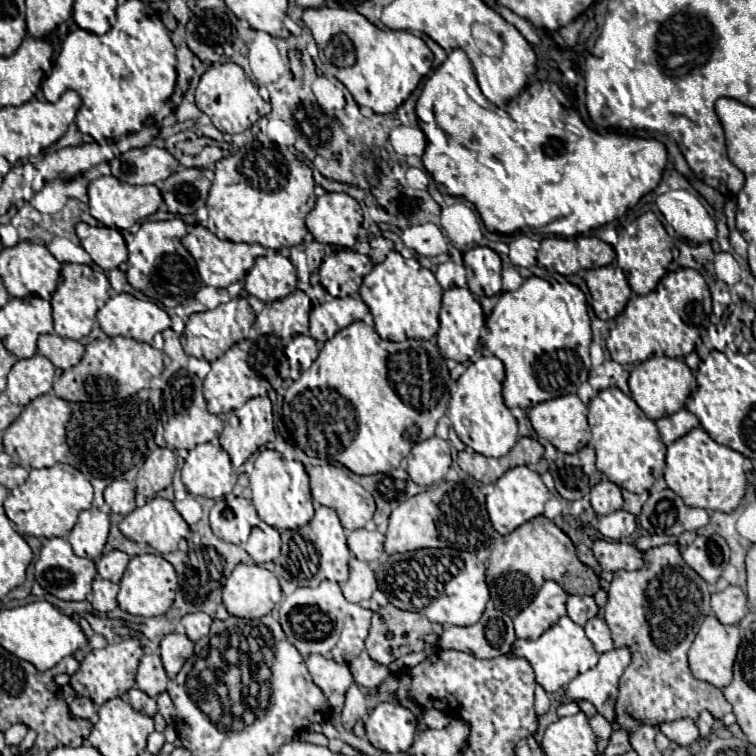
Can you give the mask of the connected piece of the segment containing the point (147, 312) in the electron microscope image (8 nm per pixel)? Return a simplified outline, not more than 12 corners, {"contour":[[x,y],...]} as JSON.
{"contour":[[114,294],[96,314],[108,336],[152,344],[170,316],[150,300]]}

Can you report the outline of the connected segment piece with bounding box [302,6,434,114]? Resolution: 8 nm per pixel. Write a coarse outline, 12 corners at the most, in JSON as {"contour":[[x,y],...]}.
{"contour":[[344,8],[302,14],[320,52],[346,34],[356,62],[334,76],[358,106],[394,112],[434,54],[406,30]]}

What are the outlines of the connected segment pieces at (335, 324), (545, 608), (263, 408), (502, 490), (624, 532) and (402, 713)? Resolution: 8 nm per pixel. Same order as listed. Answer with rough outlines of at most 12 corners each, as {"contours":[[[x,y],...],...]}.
{"contours":[[[352,296],[332,298],[310,312],[310,336],[330,340],[364,320],[368,306]],[[544,582],[514,618],[516,638],[536,640],[566,616],[568,594]],[[268,396],[235,410],[240,424],[219,442],[240,468],[274,440]],[[528,466],[486,496],[492,526],[510,534],[543,515],[550,492]],[[626,510],[600,516],[598,530],[610,540],[626,540],[636,518]],[[380,702],[366,734],[382,752],[406,752],[416,716],[400,702]]]}

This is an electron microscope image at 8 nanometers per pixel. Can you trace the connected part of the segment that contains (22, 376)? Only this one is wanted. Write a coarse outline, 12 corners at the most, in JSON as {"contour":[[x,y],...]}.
{"contour":[[42,354],[8,374],[10,402],[26,406],[50,392],[54,364]]}

